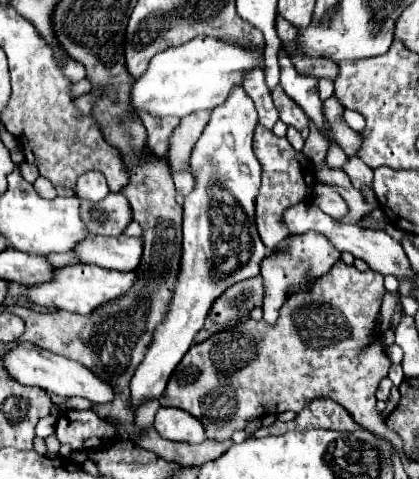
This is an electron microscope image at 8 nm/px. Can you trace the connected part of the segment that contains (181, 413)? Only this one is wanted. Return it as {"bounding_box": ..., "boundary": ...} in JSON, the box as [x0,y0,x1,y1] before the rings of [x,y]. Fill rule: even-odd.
{"bounding_box":[154,407,206,443],"boundary":[[[160,407],[156,413],[154,427],[164,439],[170,441],[200,443],[206,439],[206,431],[200,419],[178,407]]]}

